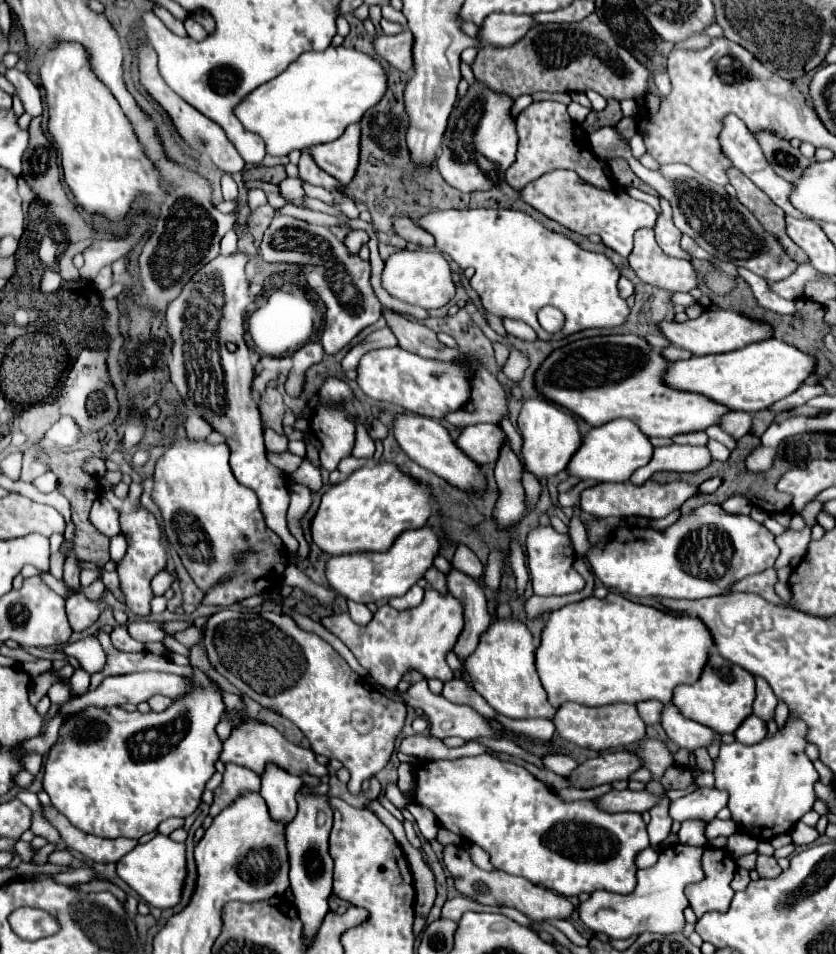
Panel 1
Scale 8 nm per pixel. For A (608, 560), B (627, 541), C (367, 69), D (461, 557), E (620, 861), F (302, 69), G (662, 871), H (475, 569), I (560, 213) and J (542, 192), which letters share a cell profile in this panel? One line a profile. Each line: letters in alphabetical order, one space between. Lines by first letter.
A B
C F
D H
E
G
I J

